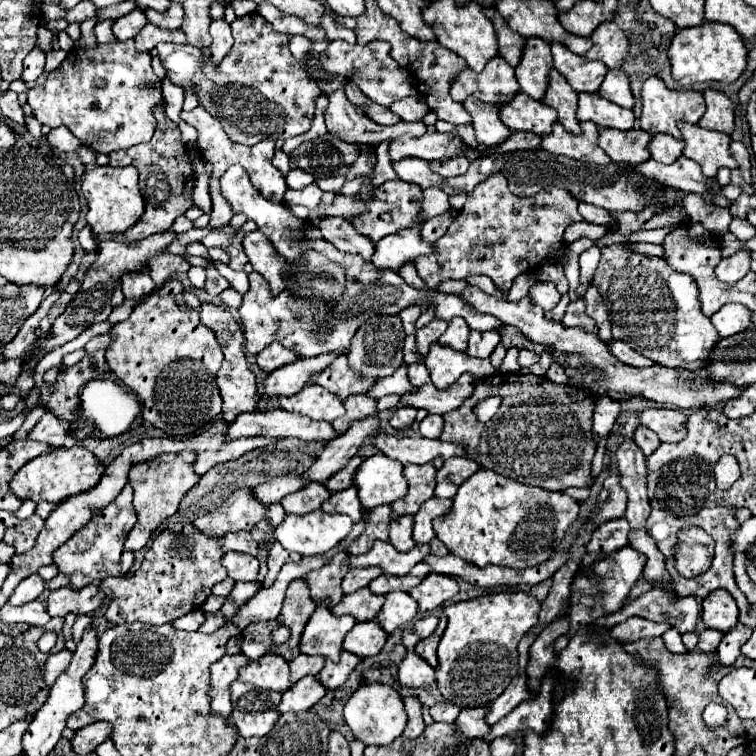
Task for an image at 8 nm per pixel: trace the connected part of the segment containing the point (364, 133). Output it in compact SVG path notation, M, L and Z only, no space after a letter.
M344 89L328 95L330 103L326 107L326 127L332 135L354 141L354 143L372 143L372 141L388 141L398 135L424 135L426 125L422 121L400 121L392 127L382 127L374 123L362 109L352 105L344 95Z

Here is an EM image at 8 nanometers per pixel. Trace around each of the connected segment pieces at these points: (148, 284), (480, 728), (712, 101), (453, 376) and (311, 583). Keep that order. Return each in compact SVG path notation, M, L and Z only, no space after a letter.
M148 271L144 275L124 275L122 293L126 299L142 299L156 289L154 281L150 279Z
M490 703L480 705L480 707L462 709L462 713L456 719L456 725L466 739L474 739L474 737L482 737L490 733L490 725L486 721L488 711L490 711Z
M706 89L704 99L706 99L706 113L698 125L712 131L716 129L722 133L732 133L734 131L734 103L730 101L730 97L722 91Z
M432 343L424 365L428 367L432 383L438 389L450 387L462 373L470 373L474 379L486 379L496 373L488 359L470 357L468 353L452 351L440 343Z
M338 553L324 567L310 571L304 581L310 587L310 597L316 605L328 599L330 607L334 607L342 599L342 577L348 573L348 553Z

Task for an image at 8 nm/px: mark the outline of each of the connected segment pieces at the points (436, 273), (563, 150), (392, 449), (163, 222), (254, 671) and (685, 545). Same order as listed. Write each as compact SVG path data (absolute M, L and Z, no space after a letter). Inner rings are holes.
M490 175L468 195L446 235L436 241L440 259L420 259L416 269L430 289L448 279L488 275L498 291L508 291L516 275L538 269L546 255L562 245L562 233L574 221L580 221L578 203L568 191L546 187L532 197L518 197L510 193L504 175Z
M556 121L552 133L542 137L542 149L554 155L566 155L584 163L608 163L608 155L598 145L598 127L592 121L580 121L582 133L572 135L560 127Z
M380 433L374 441L374 445L388 455L390 459L396 459L400 463L430 463L434 457L454 457L454 455L464 455L462 447L456 443L444 443L440 439L426 439L426 437L392 437Z
M162 111L156 113L156 121L158 121L158 127L156 127L150 143L134 145L134 147L122 149L122 151L112 151L108 155L112 167L134 165L140 171L140 189L148 191L144 215L140 217L140 221L136 225L132 225L128 231L122 233L124 241L128 241L128 243L146 239L154 233L168 231L170 225L174 223L174 219L180 217L192 205L192 189L194 189L192 175L194 175L194 171L190 167L186 147L180 143L180 129Z
M268 653L264 655L264 659L256 663L248 663L238 673L238 681L274 691L286 691L292 685L288 677L290 677L288 661L276 653Z
M682 527L678 533L680 547L676 549L676 569L684 577L704 573L714 557L714 539L696 527Z

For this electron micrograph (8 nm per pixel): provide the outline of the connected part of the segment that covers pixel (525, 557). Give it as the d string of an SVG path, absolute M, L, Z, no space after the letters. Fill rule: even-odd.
M480 469L460 485L450 513L434 519L434 531L450 553L472 565L526 569L554 555L566 529L578 519L578 511L578 501L562 491L524 485L496 471Z

